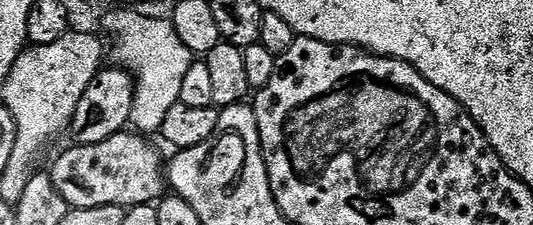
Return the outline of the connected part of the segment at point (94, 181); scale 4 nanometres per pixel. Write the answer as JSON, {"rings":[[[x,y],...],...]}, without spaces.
{"rings":[[[125,131],[110,135],[110,139],[102,139],[102,143],[89,145],[73,144],[56,162],[50,166],[54,179],[54,187],[58,187],[58,195],[66,199],[73,209],[82,207],[106,207],[107,205],[151,205],[159,202],[166,193],[166,161],[160,158],[160,153],[151,145],[147,136],[136,131]]]}

